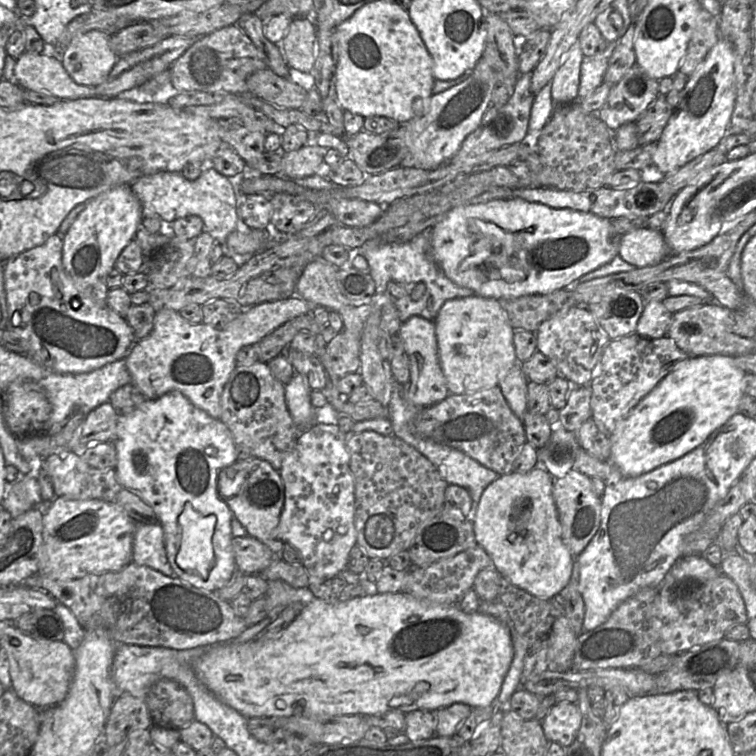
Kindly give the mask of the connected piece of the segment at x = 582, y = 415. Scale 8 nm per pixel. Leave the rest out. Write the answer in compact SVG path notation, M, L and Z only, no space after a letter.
M589 385L572 386L566 405L559 411L558 426L576 432L591 416L591 387Z

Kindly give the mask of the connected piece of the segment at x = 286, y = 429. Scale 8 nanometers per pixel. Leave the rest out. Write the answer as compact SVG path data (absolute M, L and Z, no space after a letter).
M262 361L235 367L221 396L220 419L230 430L236 445L247 446L253 457L268 461L277 470L295 447L302 431L288 410L285 385L273 376L268 364Z

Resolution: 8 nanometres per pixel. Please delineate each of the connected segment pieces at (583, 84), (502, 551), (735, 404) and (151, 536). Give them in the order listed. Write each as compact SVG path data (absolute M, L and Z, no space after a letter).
M617 42L608 43L604 52L594 56L583 57L580 69L580 83L578 90L579 99L589 96L604 82L609 59L617 46Z
M536 466L529 472L500 475L482 493L472 519L476 542L490 556L495 569L513 585L539 599L559 594L570 581L575 557L563 541L562 527L553 498L555 479Z
M721 354L703 355L698 357L689 357L680 362L660 383L646 395L624 418L619 422L615 431L610 435L611 452L610 462L626 477L638 477L642 474L650 472L655 468L672 462L686 455L696 447L701 445L707 438L719 427L724 425L734 414L739 412L739 403L745 394L746 388L746 373L740 369L734 362L734 356Z
M137 523L132 561L138 565L148 566L166 576L175 576L167 557L165 533L160 523Z

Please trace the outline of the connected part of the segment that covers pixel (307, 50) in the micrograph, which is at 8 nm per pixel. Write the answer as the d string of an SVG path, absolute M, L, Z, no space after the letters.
M311 17L292 19L280 48L289 67L311 73L317 56L317 27Z

